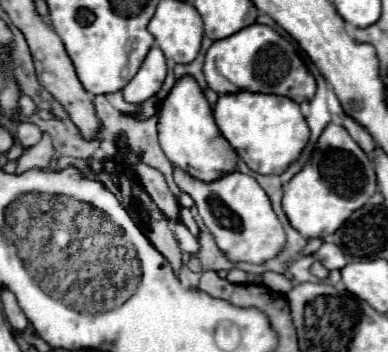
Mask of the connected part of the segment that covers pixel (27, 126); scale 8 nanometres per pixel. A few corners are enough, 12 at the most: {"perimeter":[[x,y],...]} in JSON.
{"perimeter":[[20,123],[16,141],[24,149],[42,139],[42,131],[34,123]]}

